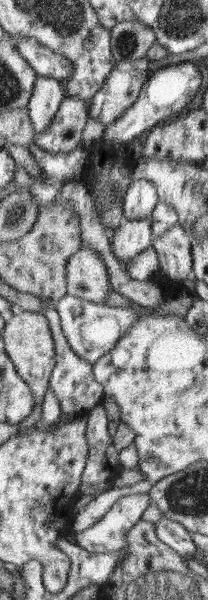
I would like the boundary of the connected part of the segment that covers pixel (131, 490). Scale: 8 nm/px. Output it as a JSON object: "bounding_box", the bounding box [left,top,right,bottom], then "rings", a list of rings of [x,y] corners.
{"bounding_box":[69,479,152,533],"rings":[[[143,479],[131,486],[122,488],[114,487],[101,493],[95,499],[91,500],[87,506],[81,508],[80,511],[74,511],[71,524],[69,524],[69,531],[79,533],[95,524],[110,510],[111,506],[123,496],[137,493],[149,493],[152,484]]]}

